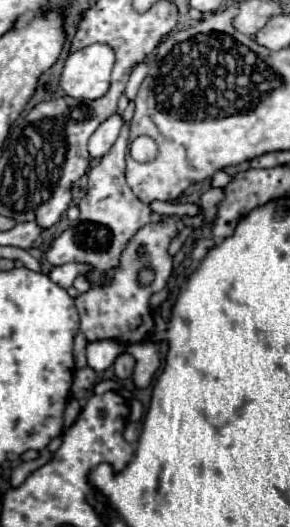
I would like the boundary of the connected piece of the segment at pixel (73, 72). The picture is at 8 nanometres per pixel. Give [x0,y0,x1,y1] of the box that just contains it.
[61,44,115,100]

